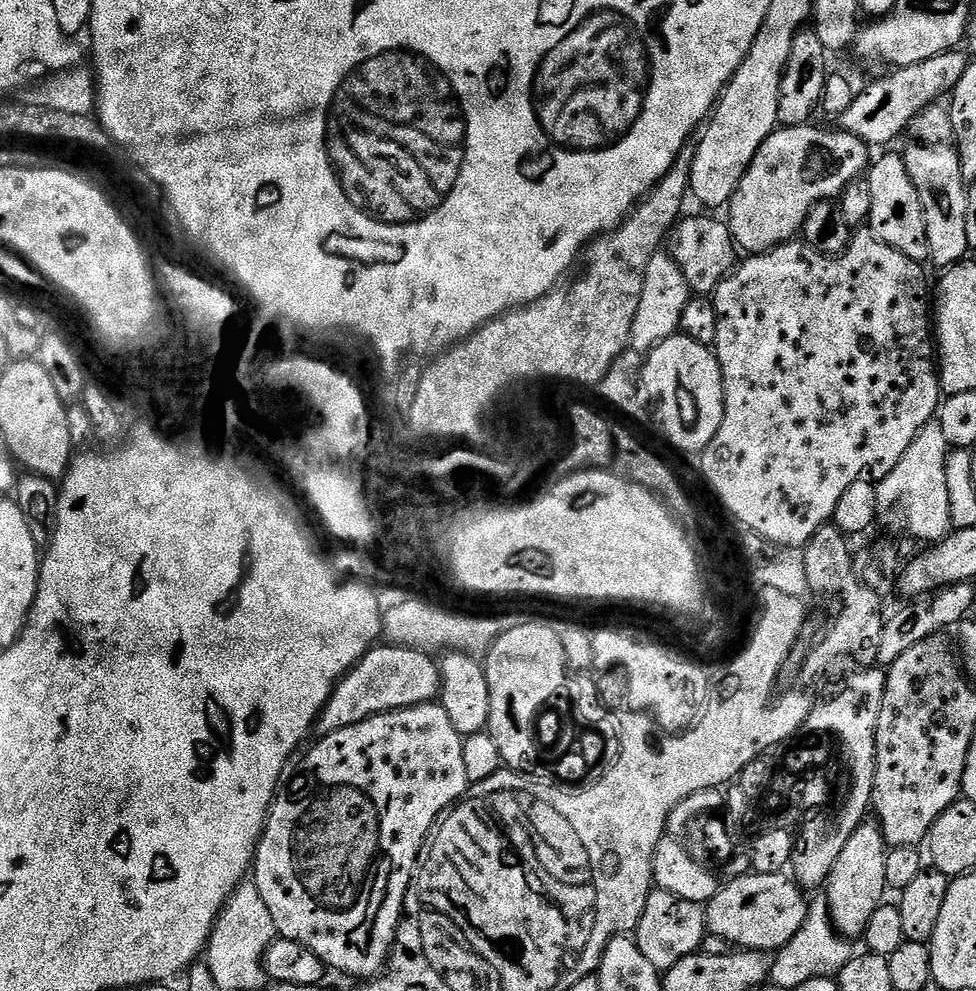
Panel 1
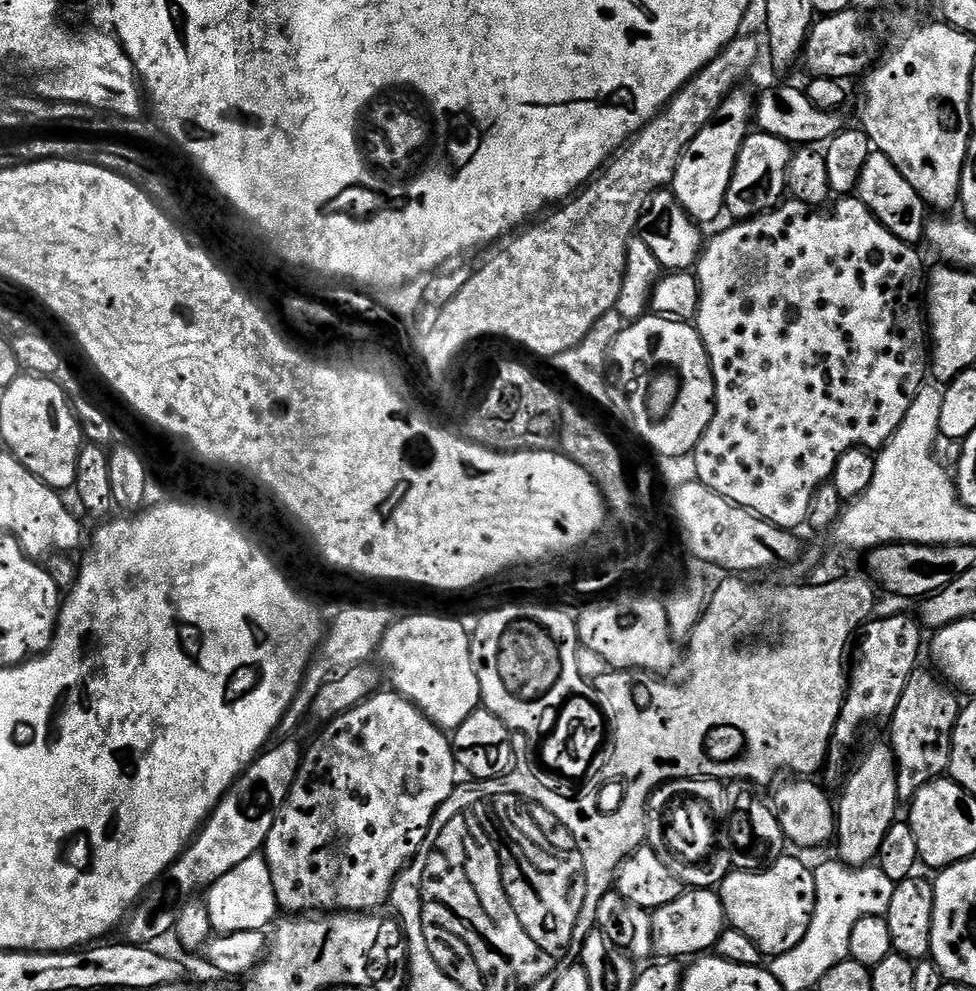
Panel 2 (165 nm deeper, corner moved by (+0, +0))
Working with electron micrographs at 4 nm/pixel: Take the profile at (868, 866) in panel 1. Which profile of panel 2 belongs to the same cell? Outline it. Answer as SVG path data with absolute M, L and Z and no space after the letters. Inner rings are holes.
M891 743L872 744L864 752L860 765L853 767L843 781L844 793L838 796L836 808L835 847L840 847L838 859L841 864L852 868L871 865L882 850L882 838L886 830L897 823L896 807L902 804L898 794L896 777L896 755L892 753Z

